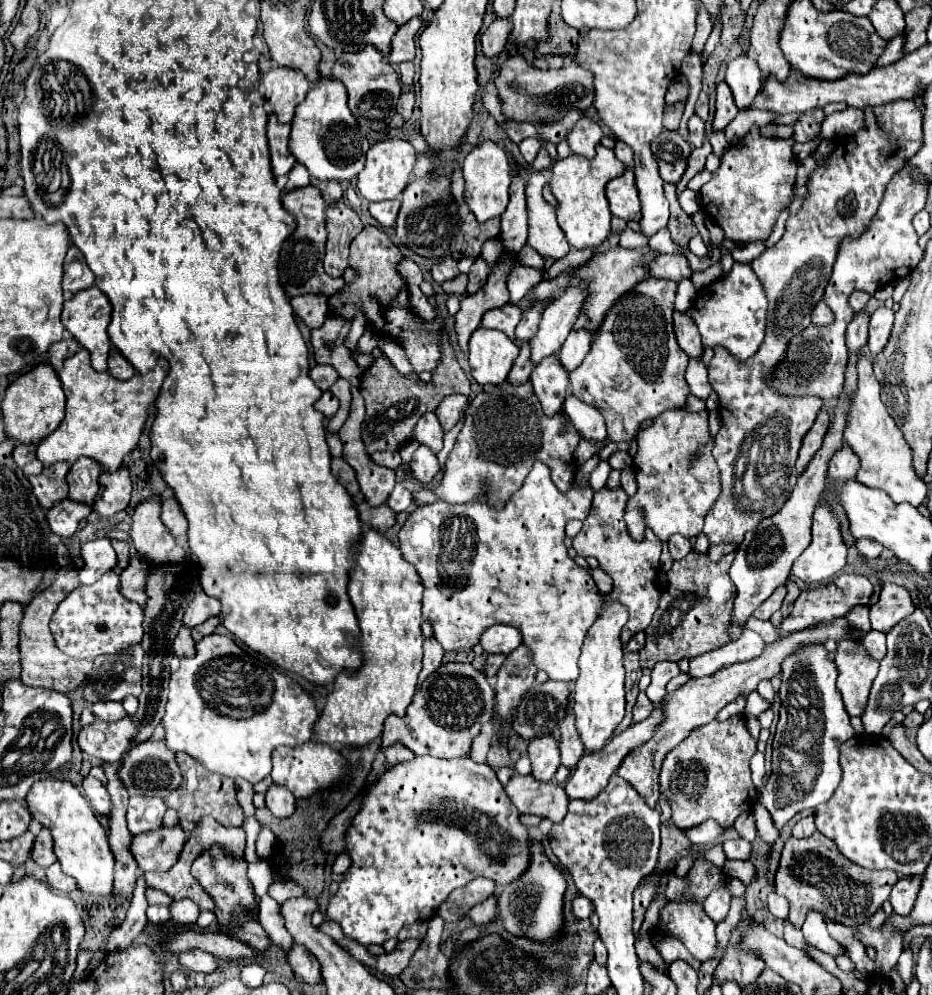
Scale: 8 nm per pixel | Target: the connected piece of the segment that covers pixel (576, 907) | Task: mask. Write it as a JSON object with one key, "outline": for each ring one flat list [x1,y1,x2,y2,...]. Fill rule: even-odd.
{"outline":[[576,896,572,900,572,912,576,918,588,918,590,912,592,912,592,906,590,906,590,900,584,898,584,896]]}

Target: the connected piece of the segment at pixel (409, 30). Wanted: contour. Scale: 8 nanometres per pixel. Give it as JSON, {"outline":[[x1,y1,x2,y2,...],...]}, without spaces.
{"outline":[[412,18,410,22,406,22,404,26,398,28,398,32,392,36,392,48,388,52,390,64,414,60,414,36,420,30,420,26,422,26,422,20]]}

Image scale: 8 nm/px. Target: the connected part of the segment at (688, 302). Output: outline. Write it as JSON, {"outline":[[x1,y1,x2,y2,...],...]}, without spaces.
{"outline":[[684,279,678,284,675,309,679,312,689,309,697,297,697,290,692,284,691,279]]}

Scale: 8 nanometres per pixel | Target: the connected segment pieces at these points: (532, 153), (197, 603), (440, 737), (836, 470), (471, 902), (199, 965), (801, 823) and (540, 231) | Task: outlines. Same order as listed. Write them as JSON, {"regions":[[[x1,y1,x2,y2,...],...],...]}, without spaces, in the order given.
{"regions":[[[526,138,526,140,520,142,520,152,522,152,522,156,524,156,524,160,526,160,528,166,532,164,532,160,536,158,536,154,538,154,540,148,542,146,540,146,540,142,536,138]],[[202,592,202,594,196,594,196,598,190,602,190,606,182,618,182,624,188,628,194,628,218,614,220,614,220,602]],[[446,664,442,666,432,678,424,682,424,686,416,692,412,704,406,710,404,718,388,716,384,722,384,734,382,734,382,750,392,746,394,742,402,742,408,750,412,750,416,756,430,754,436,758,464,758,470,752,472,740,480,734,480,728,484,722,490,722,494,716,494,690,486,682,484,674,478,672,470,664]],[[842,446,832,456,832,462,830,462,830,468,828,468,828,478,832,482,836,482,836,480,850,480,850,478,856,476,856,470,858,470,856,454,852,454,852,450,848,446]],[[474,878,464,888,458,888,438,906,438,916,444,922,458,922,468,914,468,910,480,902,484,902,490,894,494,894,496,884,488,878]],[[188,950,184,954,176,954,176,958,182,968,192,972,202,972,202,974,210,974,218,966,218,960,204,950]],[[808,816,808,818,802,818,796,822,794,830,792,830,792,836,796,838,806,838,806,836,812,836,816,832,816,824,814,824,814,816]],[[532,172,528,176,526,188,526,208,528,208,528,244,544,258,560,260,568,254,570,246,556,222,554,208,544,200,542,188,548,176,542,172]]]}

